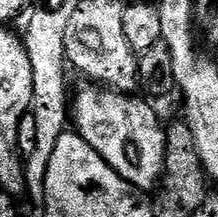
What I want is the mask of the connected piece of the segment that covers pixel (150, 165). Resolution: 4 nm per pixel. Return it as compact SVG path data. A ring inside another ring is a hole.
M99 86L87 87L91 88L85 89L76 100L75 97L73 100L74 131L78 132L82 140L89 142L89 146L93 146L93 150L97 150L97 154L101 154L101 158L105 158L107 165L117 170L117 174L121 174L125 182L140 190L148 190L147 188L151 187L154 189L160 183L163 174L163 159L167 145L165 124L159 121L158 114L146 104L146 99L138 100L138 95L104 90Z

